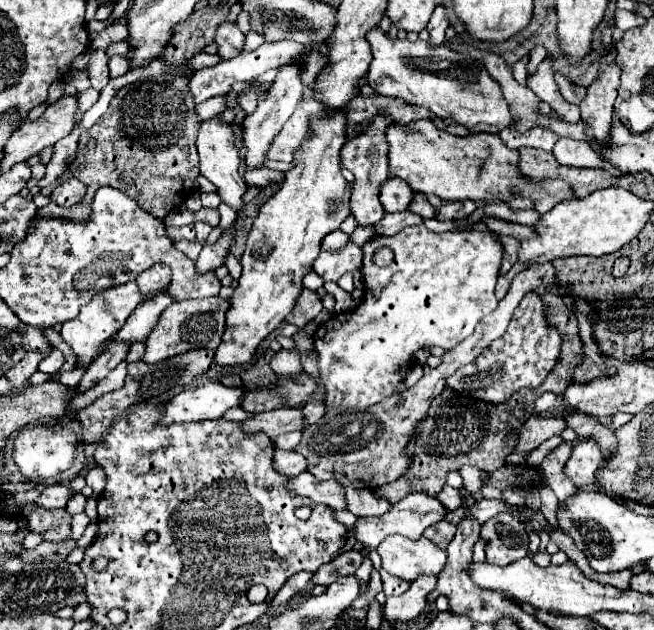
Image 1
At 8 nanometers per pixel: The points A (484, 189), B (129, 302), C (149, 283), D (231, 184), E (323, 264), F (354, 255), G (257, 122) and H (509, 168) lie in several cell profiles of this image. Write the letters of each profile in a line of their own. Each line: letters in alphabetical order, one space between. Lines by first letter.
A H
B
C
D
E F
G

